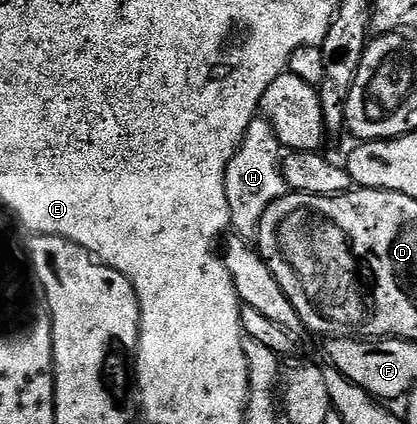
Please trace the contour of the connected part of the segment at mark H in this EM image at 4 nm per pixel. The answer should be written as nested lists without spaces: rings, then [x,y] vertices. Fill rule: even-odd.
[[[263,116],[253,118],[235,156],[227,164],[225,173],[229,221],[236,237],[256,239],[263,212],[267,212],[267,208],[271,208],[275,200],[287,193],[285,178],[281,174],[282,165],[283,147],[279,136],[275,136],[275,128],[271,128],[271,124]]]

